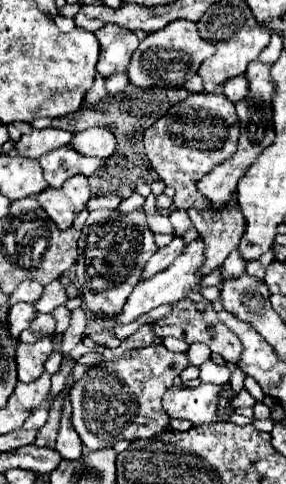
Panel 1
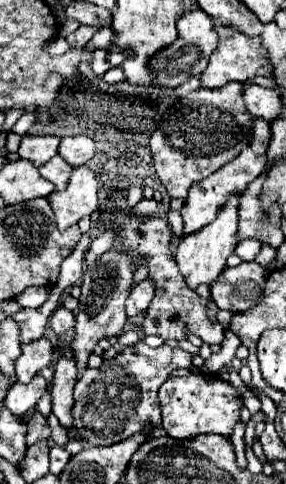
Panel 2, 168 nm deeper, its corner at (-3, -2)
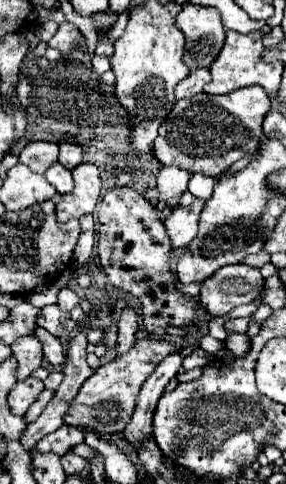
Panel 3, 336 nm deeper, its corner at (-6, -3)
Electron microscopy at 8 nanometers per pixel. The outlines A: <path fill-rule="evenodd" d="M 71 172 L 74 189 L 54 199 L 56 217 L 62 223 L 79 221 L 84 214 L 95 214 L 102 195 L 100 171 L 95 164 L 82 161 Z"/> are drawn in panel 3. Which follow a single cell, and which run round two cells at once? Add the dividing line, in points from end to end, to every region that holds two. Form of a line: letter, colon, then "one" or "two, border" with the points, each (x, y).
A: one

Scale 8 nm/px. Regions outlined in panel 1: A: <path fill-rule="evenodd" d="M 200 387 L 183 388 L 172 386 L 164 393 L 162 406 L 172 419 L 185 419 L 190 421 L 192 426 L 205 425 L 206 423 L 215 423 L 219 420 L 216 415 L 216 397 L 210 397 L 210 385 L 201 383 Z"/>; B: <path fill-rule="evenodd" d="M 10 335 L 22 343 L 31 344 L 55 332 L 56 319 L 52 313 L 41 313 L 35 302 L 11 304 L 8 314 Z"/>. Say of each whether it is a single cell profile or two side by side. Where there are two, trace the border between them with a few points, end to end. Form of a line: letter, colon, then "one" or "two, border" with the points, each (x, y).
A: one
B: two, border (38, 311), (29, 324), (19, 337)

